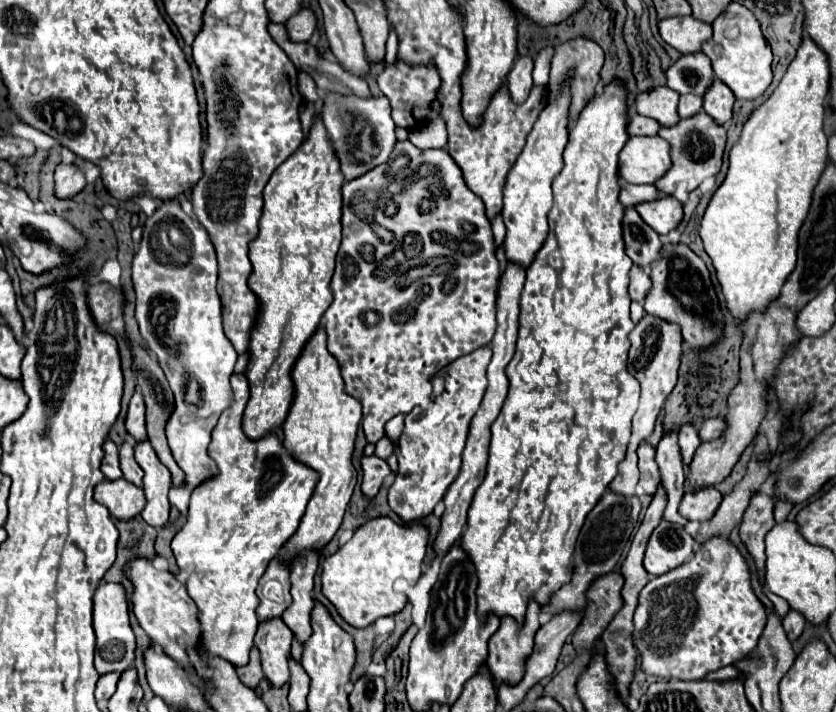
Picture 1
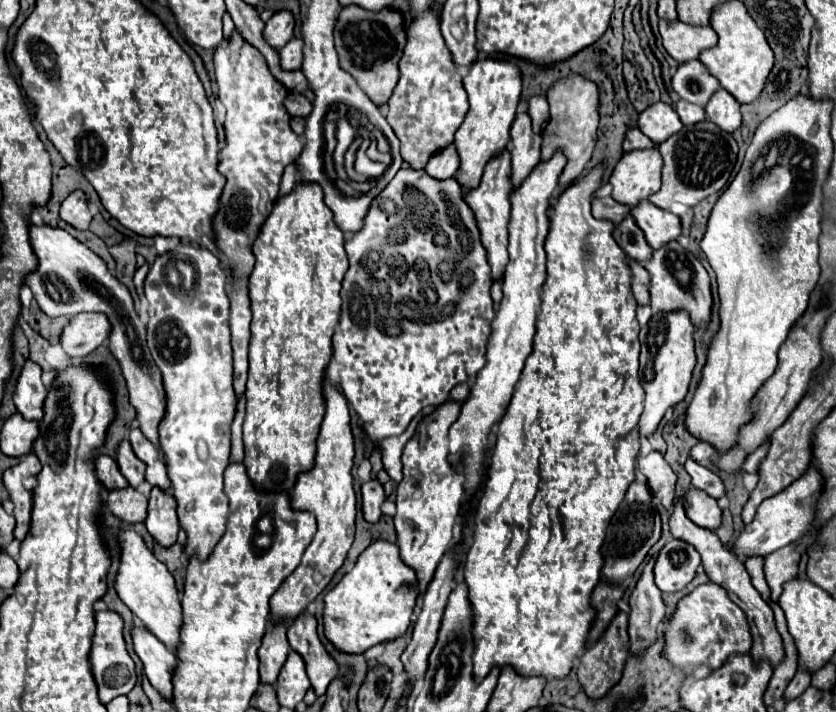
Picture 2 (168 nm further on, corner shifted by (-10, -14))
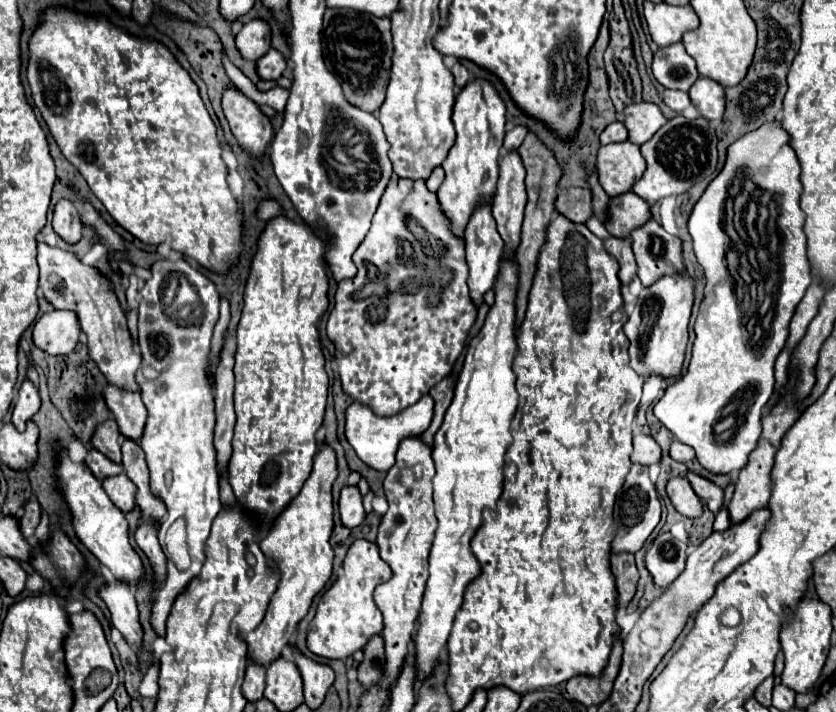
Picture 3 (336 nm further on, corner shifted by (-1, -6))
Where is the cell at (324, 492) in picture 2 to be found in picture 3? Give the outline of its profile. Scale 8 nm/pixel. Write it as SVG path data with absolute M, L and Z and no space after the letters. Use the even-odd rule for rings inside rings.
M321 444L321 452L315 456L313 462L313 472L307 478L305 486L301 488L299 496L293 498L293 502L283 510L283 514L273 522L273 526L269 528L267 536L261 540L261 550L265 552L265 556L269 556L269 562L279 570L279 584L277 584L277 592L271 596L271 602L267 606L267 612L261 620L261 624L253 630L245 634L245 642L249 648L249 660L257 660L257 664L265 664L269 666L273 660L277 660L283 652L283 648L291 642L291 636L297 628L297 624L305 618L305 614L309 612L313 598L325 588L327 580L333 574L333 548L329 544L329 536L333 530L333 498L331 498L331 484L337 478L337 464L335 464L335 452Z

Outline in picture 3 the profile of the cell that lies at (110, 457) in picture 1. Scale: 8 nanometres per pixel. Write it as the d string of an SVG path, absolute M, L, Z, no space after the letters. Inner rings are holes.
M95 448L89 450L89 454L85 458L85 464L91 468L91 472L95 474L97 480L105 480L109 476L115 476L115 474L123 472L121 464L113 464L107 456L103 456L101 452L97 452Z

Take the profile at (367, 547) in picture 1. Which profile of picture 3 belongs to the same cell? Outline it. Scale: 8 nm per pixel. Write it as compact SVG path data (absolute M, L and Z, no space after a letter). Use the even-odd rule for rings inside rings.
M355 540L343 562L345 576L335 580L317 604L315 618L309 624L307 648L329 660L345 660L353 652L361 650L373 634L383 630L383 616L373 600L373 590L391 578L391 568L379 556L379 548L367 540Z

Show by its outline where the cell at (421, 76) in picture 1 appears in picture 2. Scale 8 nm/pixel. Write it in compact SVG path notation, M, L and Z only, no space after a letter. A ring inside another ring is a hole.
M426 12L408 26L408 42L400 60L400 80L388 100L388 108L388 122L402 142L402 158L412 168L424 168L434 152L454 140L454 132L468 112L468 96L440 34L436 12Z

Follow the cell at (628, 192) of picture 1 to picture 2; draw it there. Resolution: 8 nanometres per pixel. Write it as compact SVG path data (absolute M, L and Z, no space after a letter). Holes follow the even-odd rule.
M612 196L598 198L598 200L594 200L594 216L606 218L606 220L612 220L614 224L618 224L618 222L622 222L622 218L630 216L630 206L616 202Z

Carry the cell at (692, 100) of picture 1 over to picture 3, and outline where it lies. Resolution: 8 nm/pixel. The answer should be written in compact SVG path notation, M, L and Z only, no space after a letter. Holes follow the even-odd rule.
M663 90L661 98L675 112L681 112L681 110L685 110L691 104L689 94L687 92L681 92L681 90Z

